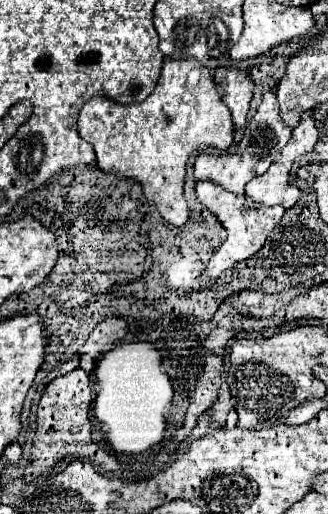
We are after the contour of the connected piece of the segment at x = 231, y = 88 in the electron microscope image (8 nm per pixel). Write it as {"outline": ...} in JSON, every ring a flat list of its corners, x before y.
{"outline":[[222,68,222,70,214,72,214,84,216,84,216,90,218,90,222,102,226,102,226,106,232,114,234,128,240,128,246,122,248,106,252,100,254,84,252,84,250,76,236,68]]}

